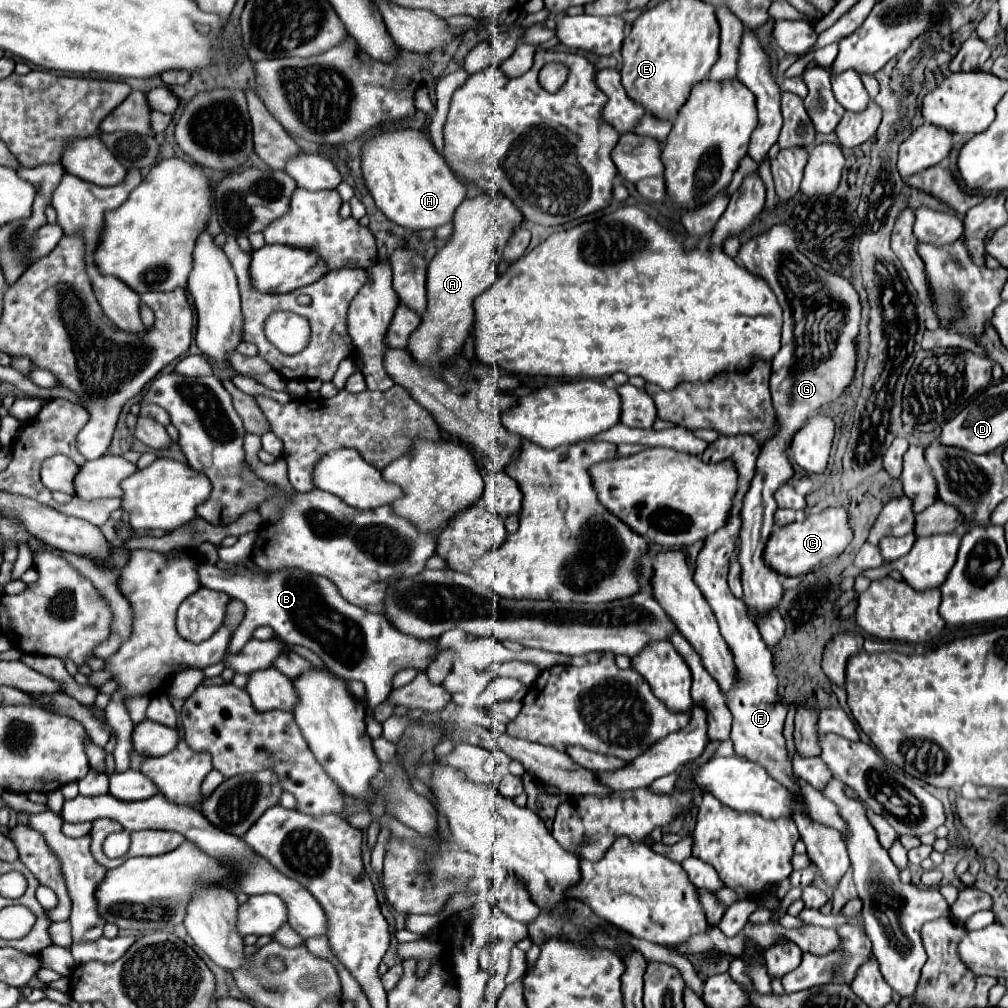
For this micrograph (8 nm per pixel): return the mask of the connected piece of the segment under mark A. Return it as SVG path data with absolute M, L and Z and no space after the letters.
M480 195L474 199L464 199L460 203L460 207L454 213L452 239L432 257L432 261L428 265L428 281L426 281L428 305L426 305L426 311L422 313L422 321L420 321L418 329L408 339L408 353L418 363L428 365L428 367L438 367L440 363L452 363L462 353L464 341L470 335L472 323L474 323L472 303L482 291L486 291L498 278L498 264L503 257L504 247L506 247L508 237L512 235L514 227L518 227L520 223L522 223L520 211L506 197Z

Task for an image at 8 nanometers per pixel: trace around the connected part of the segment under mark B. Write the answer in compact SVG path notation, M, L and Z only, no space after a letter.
M202 561L198 567L198 575L204 587L214 589L214 591L222 591L226 595L230 595L232 599L238 599L246 605L246 615L244 615L244 623L240 623L240 627L236 629L236 635L232 637L232 643L228 647L228 653L236 653L244 647L244 643L252 637L254 629L260 625L268 625L274 629L274 633L284 639L286 643L294 643L294 645L302 645L310 651L314 651L328 669L332 669L338 677L348 679L348 681L362 681L366 687L366 695L368 695L368 705L370 705L370 713L374 711L374 707L378 703L382 703L390 691L392 691L392 679L398 671L402 669L418 669L418 671L426 671L426 667L430 665L430 661L434 659L434 655L440 649L454 649L456 645L464 643L466 635L462 631L448 631L442 637L434 639L434 641L420 641L414 637L408 637L400 631L396 631L384 615L380 613L370 613L362 607L356 607L352 603L348 603L336 589L336 585L322 577L322 575L310 575L302 569L280 569L280 571L266 571L260 573L252 567L246 567L242 571L238 569L224 569L220 571L218 567Z

